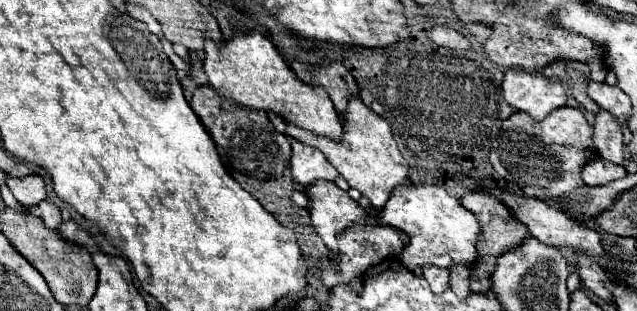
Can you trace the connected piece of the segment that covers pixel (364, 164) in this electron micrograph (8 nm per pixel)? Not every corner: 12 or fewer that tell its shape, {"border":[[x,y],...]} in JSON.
{"border":[[360,98],[342,138],[286,122],[286,134],[322,150],[376,210],[410,168],[390,124]]}

